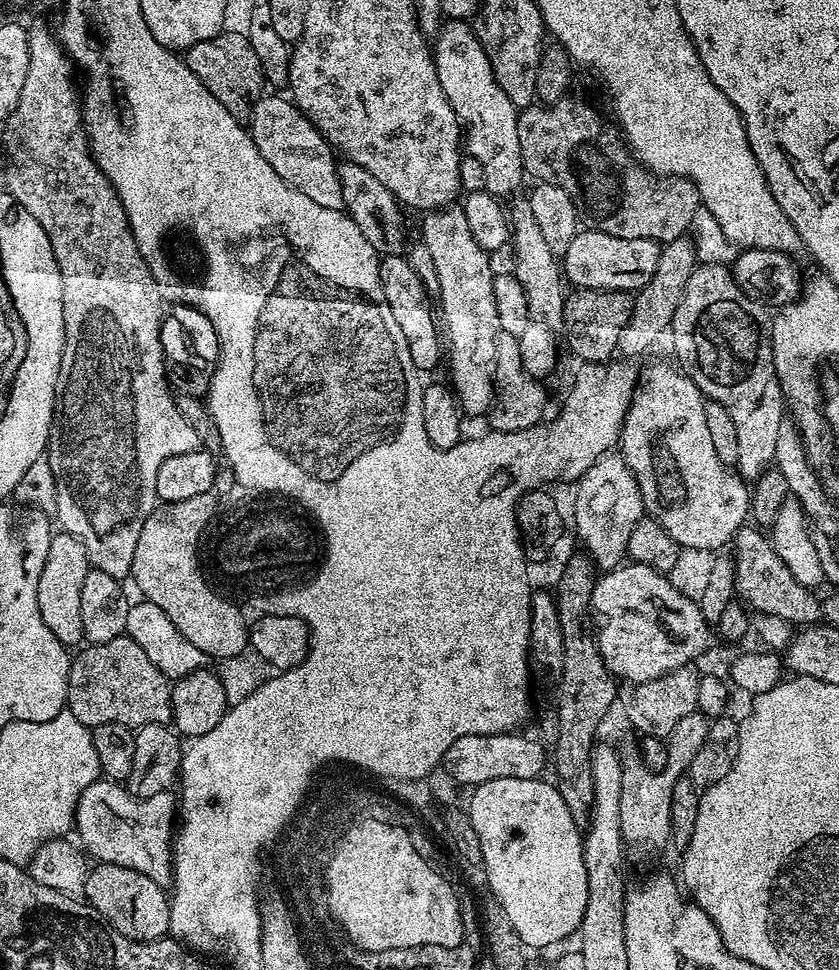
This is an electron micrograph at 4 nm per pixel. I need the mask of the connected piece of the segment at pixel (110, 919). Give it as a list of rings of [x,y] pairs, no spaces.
[[[93,863],[88,869],[86,886],[84,887],[84,900],[92,905],[92,911],[103,923],[113,928],[131,940],[163,940],[169,935],[170,926],[170,896],[165,889],[158,886],[158,882],[150,882],[146,874],[138,874],[138,870],[130,870],[126,866],[113,864]]]

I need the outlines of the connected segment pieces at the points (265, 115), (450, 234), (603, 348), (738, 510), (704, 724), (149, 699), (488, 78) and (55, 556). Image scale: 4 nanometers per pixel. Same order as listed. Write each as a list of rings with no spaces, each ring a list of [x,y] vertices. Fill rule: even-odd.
[[[261,95],[256,101],[250,117],[252,141],[254,146],[258,146],[258,154],[262,154],[262,158],[274,166],[274,174],[278,174],[278,178],[282,178],[294,190],[306,194],[306,198],[314,198],[318,206],[326,206],[326,210],[344,211],[342,186],[338,186],[338,160],[332,145],[287,95],[268,95]]]
[[[463,207],[432,210],[425,216],[428,217],[424,220],[422,242],[430,250],[434,270],[438,272],[438,316],[446,341],[446,362],[448,358],[448,368],[452,371],[450,388],[467,415],[469,412],[472,416],[483,417],[492,407],[494,350],[496,336],[501,331],[492,289],[494,269],[488,261],[491,260],[489,253],[483,252],[478,242],[474,242]]]
[[[578,288],[565,295],[562,335],[568,339],[568,348],[577,356],[577,361],[585,364],[603,364],[617,355],[622,330],[632,317],[633,299],[633,293],[630,292],[593,288]]]
[[[671,363],[652,364],[648,369],[643,369],[636,385],[636,391],[632,393],[632,401],[628,407],[628,413],[624,419],[624,425],[620,431],[618,441],[619,455],[624,457],[626,466],[631,470],[636,484],[642,494],[644,511],[654,522],[658,524],[681,548],[693,547],[699,550],[708,550],[719,553],[722,548],[727,549],[732,541],[736,539],[738,529],[745,527],[750,516],[750,488],[743,476],[737,474],[729,465],[723,464],[718,458],[718,453],[714,451],[714,441],[710,438],[710,429],[706,426],[706,410],[704,409],[705,396],[700,393],[698,386],[683,371],[677,370]]]
[[[699,710],[686,714],[686,718],[682,718],[682,722],[678,722],[678,726],[674,726],[674,730],[666,738],[668,753],[663,759],[662,766],[655,770],[642,762],[642,752],[637,745],[636,748],[632,744],[619,745],[622,802],[618,802],[618,810],[624,843],[629,849],[656,852],[664,843],[669,843],[672,835],[670,798],[674,794],[674,786],[687,773],[690,762],[694,762],[698,749],[702,747],[702,742],[706,742],[709,723],[709,717],[703,716]]]
[[[125,634],[110,638],[110,642],[88,644],[77,652],[80,653],[71,657],[66,708],[78,722],[91,729],[106,722],[118,722],[135,730],[144,724],[168,724],[171,721],[170,681],[150,658],[146,658],[138,642]]]
[[[445,19],[434,37],[434,59],[442,94],[446,94],[464,127],[463,147],[467,155],[482,162],[484,191],[497,198],[518,191],[520,183],[526,180],[518,146],[518,109],[496,81],[490,58],[486,58],[486,50],[482,50],[482,42],[478,42],[475,27],[466,20]]]
[[[63,530],[57,531],[50,542],[50,551],[46,554],[46,566],[42,570],[42,578],[38,578],[38,610],[42,614],[42,622],[50,626],[54,638],[65,646],[80,646],[85,643],[82,630],[82,582],[89,570],[86,546],[74,538],[74,534]]]

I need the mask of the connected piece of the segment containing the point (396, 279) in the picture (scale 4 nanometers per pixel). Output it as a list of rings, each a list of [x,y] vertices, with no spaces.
[[[388,254],[381,259],[380,281],[384,297],[390,306],[390,314],[394,314],[394,322],[398,322],[398,326],[402,329],[402,338],[406,338],[406,346],[410,350],[414,366],[421,373],[430,371],[439,358],[441,361],[442,338],[438,333],[434,304],[428,291],[424,289],[424,283],[418,278],[418,274],[414,274],[414,266],[410,266],[408,259],[400,254]]]

